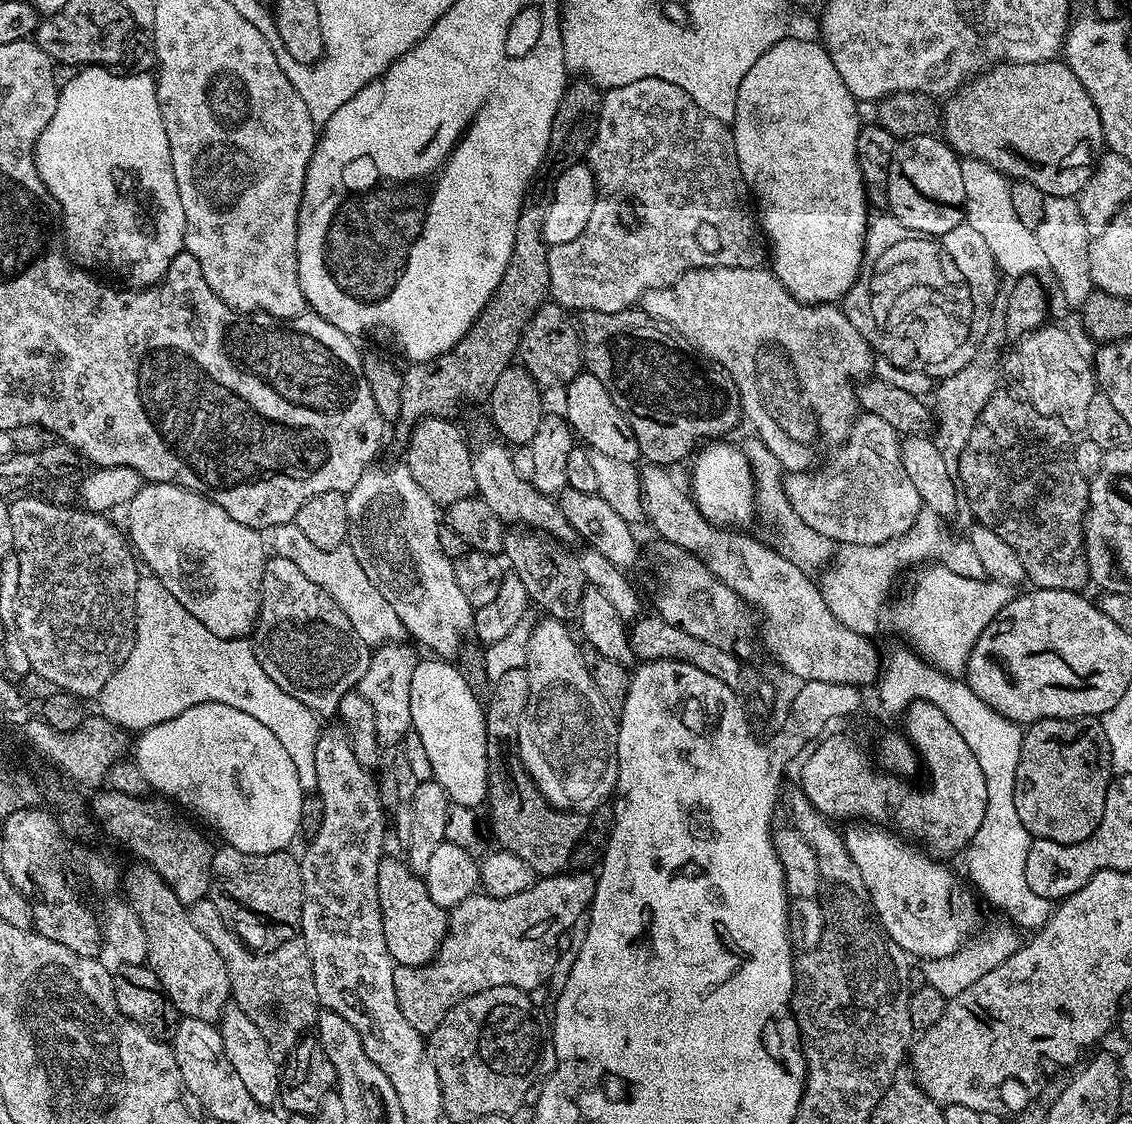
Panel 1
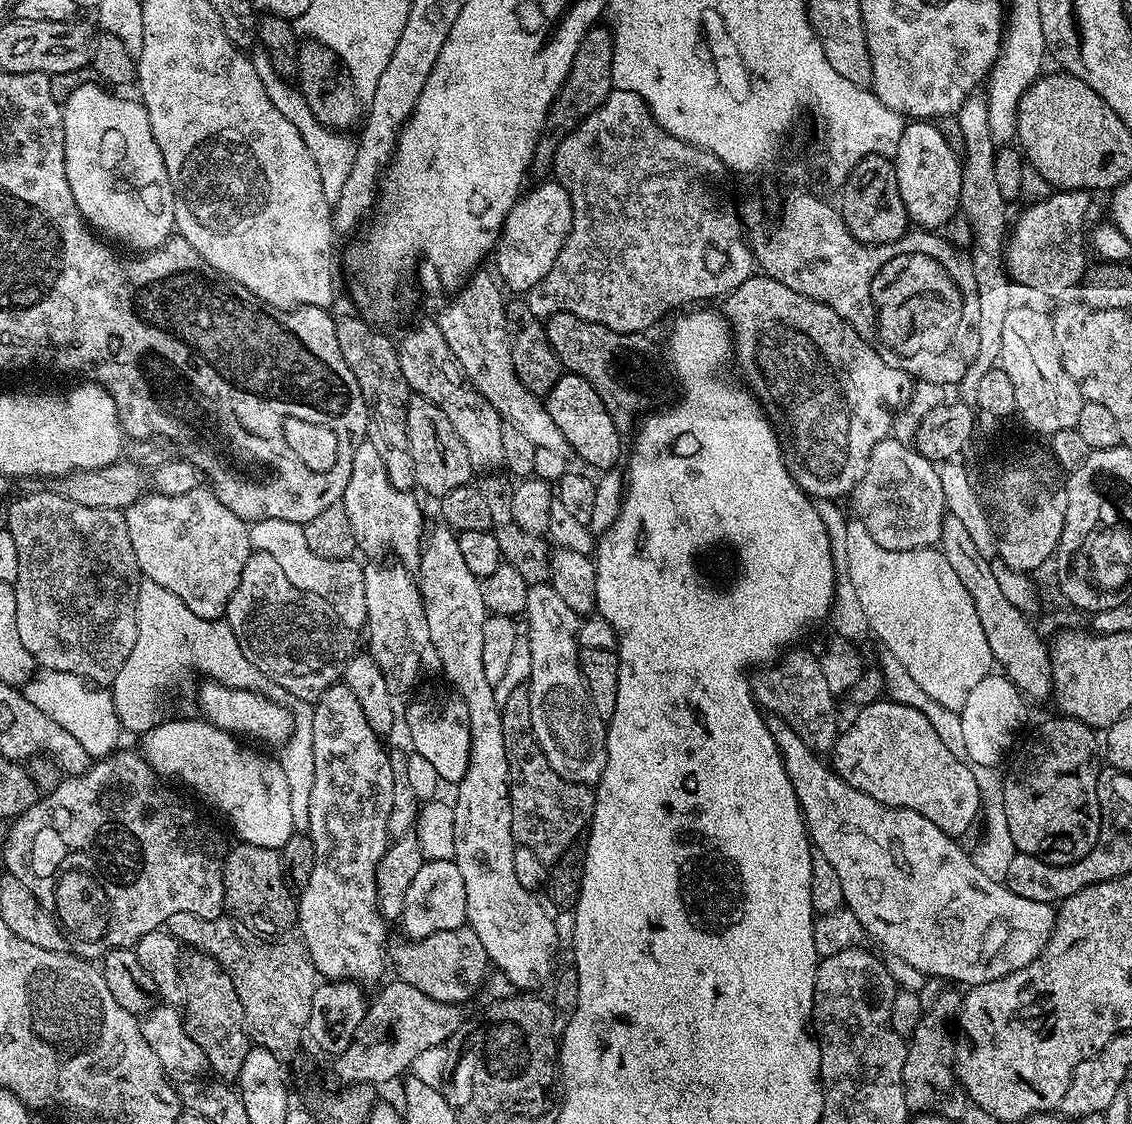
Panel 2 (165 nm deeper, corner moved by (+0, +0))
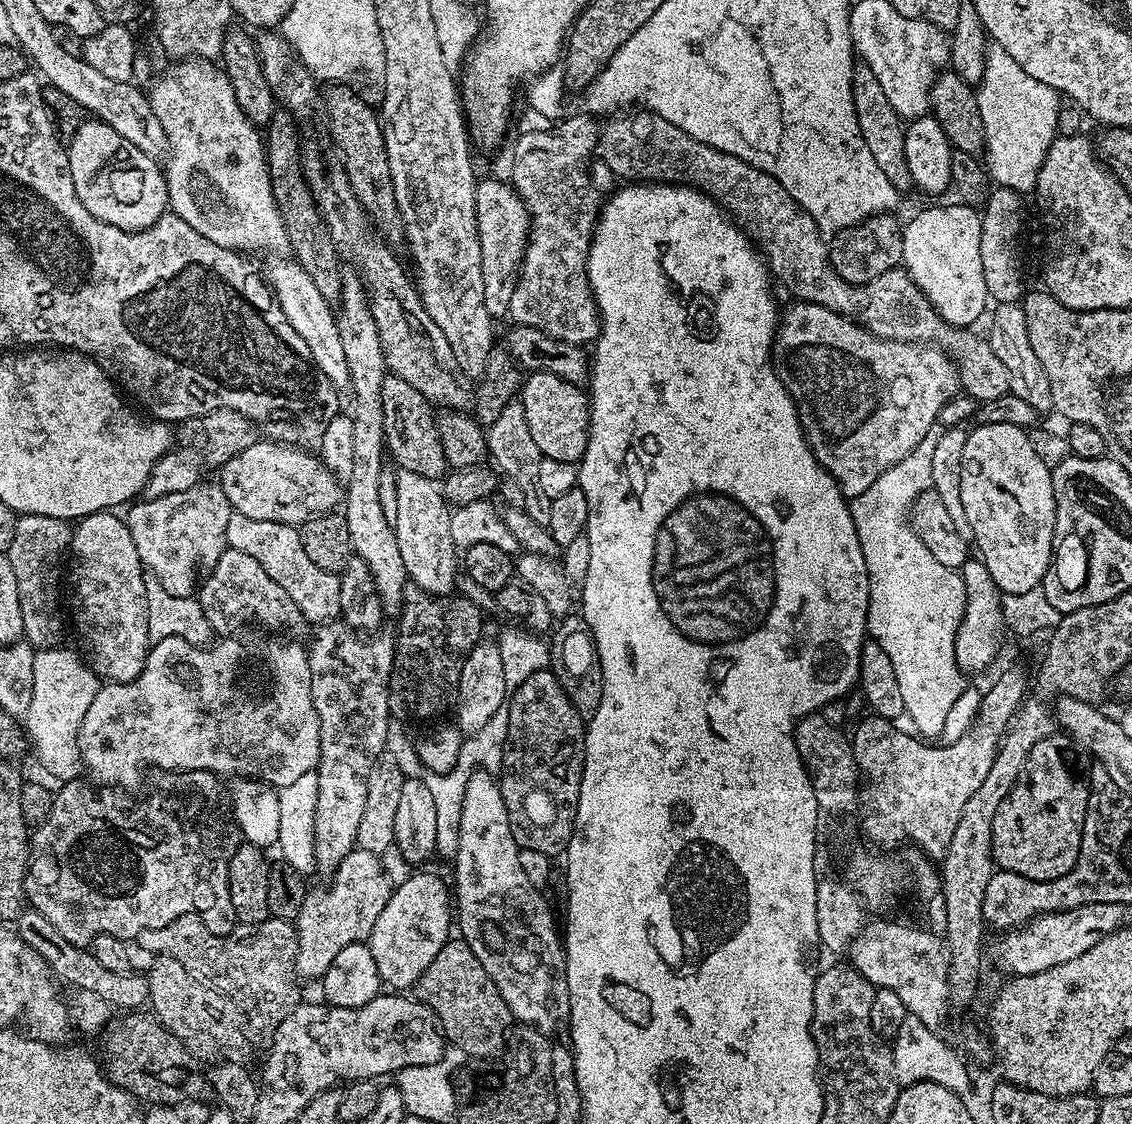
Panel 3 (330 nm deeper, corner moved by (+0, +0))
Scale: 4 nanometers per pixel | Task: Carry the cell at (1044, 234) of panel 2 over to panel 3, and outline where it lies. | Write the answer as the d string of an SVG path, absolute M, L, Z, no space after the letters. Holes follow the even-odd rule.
M997 185L989 191L989 197L981 213L982 272L989 297L995 303L1017 303L1024 294L1022 290L1022 270L1024 268L1024 250L1019 240L1022 228L1022 210L1024 204L1021 195L1008 187Z

